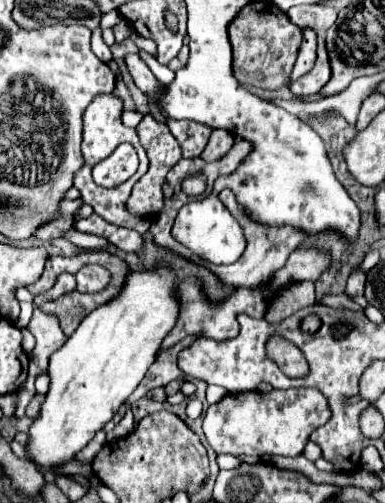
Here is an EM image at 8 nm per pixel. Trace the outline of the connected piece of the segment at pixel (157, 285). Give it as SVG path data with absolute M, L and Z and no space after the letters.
M158 267L156 271L132 271L120 295L110 303L94 309L90 315L86 315L78 329L68 337L68 341L56 353L50 355L50 387L42 403L40 415L34 419L28 431L26 459L36 463L42 471L52 471L58 465L72 461L76 453L80 453L94 439L94 435L108 421L112 421L120 405L138 387L148 367L154 363L162 339L174 327L176 315L180 311L178 301L174 299L174 279L176 275L168 267Z

